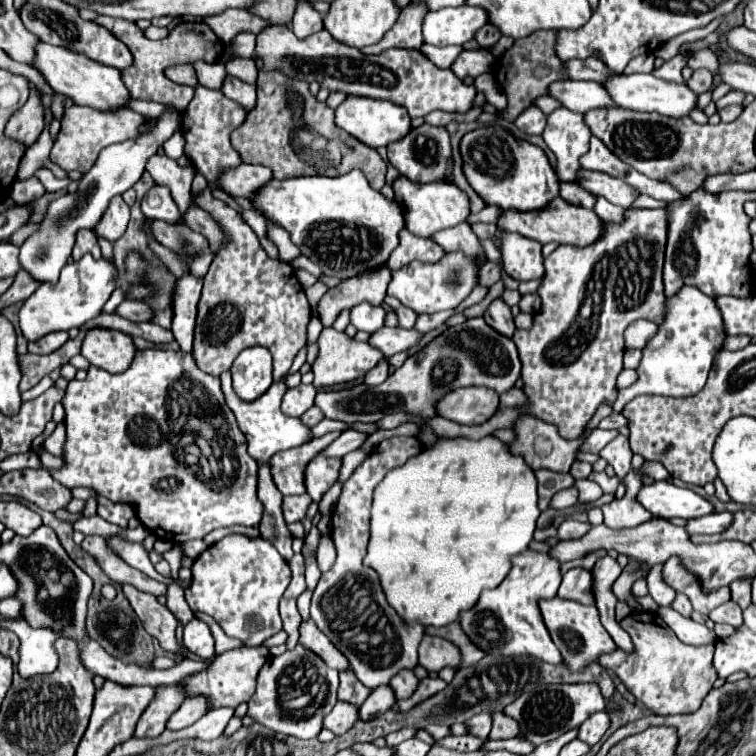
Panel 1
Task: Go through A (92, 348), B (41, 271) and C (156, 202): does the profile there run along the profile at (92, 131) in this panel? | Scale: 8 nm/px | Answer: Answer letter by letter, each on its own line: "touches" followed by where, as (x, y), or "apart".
A: apart
B: touches (108, 146)
C: apart

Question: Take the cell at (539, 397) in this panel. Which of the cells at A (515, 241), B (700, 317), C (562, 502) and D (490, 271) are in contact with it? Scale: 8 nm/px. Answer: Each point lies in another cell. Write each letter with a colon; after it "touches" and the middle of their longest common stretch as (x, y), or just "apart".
A: touches (544, 268)
B: touches (665, 313)
C: apart
D: apart

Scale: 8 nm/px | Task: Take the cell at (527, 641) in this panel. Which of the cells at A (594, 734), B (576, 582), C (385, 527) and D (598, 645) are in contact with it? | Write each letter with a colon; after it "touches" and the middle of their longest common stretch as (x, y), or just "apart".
A: apart
B: touches (560, 583)
C: touches (496, 586)
D: touches (546, 628)

